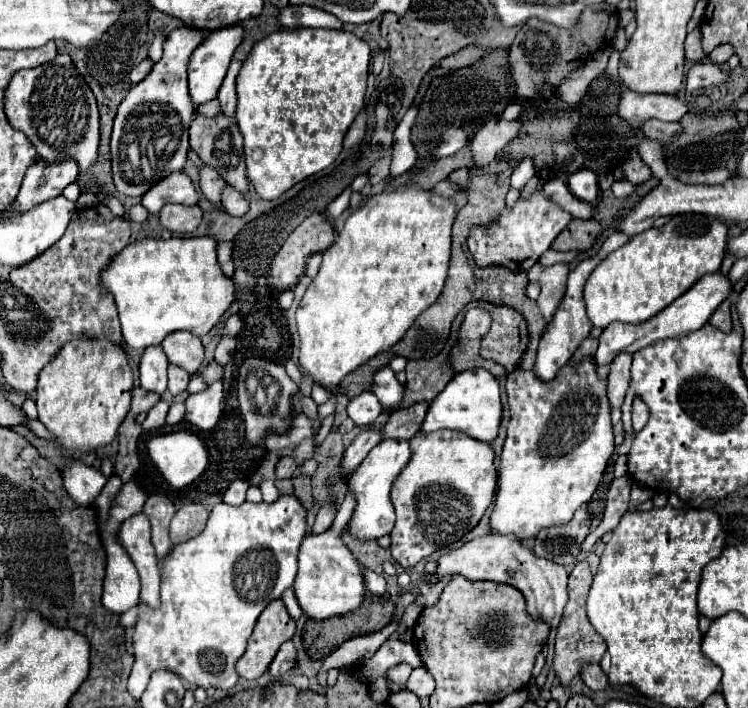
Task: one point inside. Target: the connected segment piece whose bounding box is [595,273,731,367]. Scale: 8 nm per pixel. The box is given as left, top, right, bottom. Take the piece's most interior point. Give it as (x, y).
(693, 309)

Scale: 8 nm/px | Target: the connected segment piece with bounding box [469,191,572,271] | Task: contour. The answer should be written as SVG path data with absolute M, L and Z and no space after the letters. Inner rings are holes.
M538 191L529 199L520 197L513 211L503 211L491 227L473 227L469 249L479 267L503 265L511 271L529 271L571 220L569 212L557 207L542 191ZM537 212L543 212L543 217Z

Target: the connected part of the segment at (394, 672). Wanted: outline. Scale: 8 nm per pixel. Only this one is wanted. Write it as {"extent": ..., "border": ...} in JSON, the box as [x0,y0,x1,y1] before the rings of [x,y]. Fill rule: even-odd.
{"extent":[387,665,411,687],"border":[[[395,665],[387,671],[387,677],[399,685],[399,687],[405,687],[407,685],[407,679],[409,679],[409,673],[411,673],[411,667],[409,665]]]}

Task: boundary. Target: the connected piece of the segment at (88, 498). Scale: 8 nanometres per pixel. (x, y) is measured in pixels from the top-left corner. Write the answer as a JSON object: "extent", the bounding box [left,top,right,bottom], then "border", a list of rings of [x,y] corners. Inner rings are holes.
{"extent":[63,459,107,505],"border":[[[71,459],[71,463],[63,471],[63,485],[77,505],[89,505],[101,493],[105,483],[107,479],[101,475],[101,471],[87,467],[77,459]]]}

